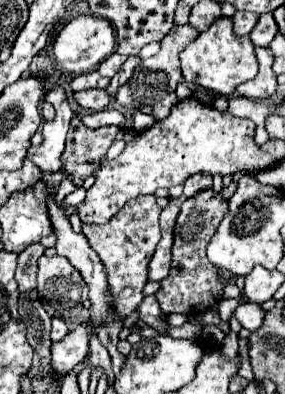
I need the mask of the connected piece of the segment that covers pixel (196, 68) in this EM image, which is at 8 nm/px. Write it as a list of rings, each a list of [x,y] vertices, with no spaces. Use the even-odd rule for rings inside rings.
[[[219,17],[207,31],[199,33],[197,39],[193,39],[193,43],[189,43],[181,51],[179,59],[183,77],[189,83],[197,83],[205,89],[213,89],[215,93],[229,97],[237,89],[237,85],[257,75],[257,59],[253,49],[255,47],[249,37],[239,37],[233,33],[229,17]]]

